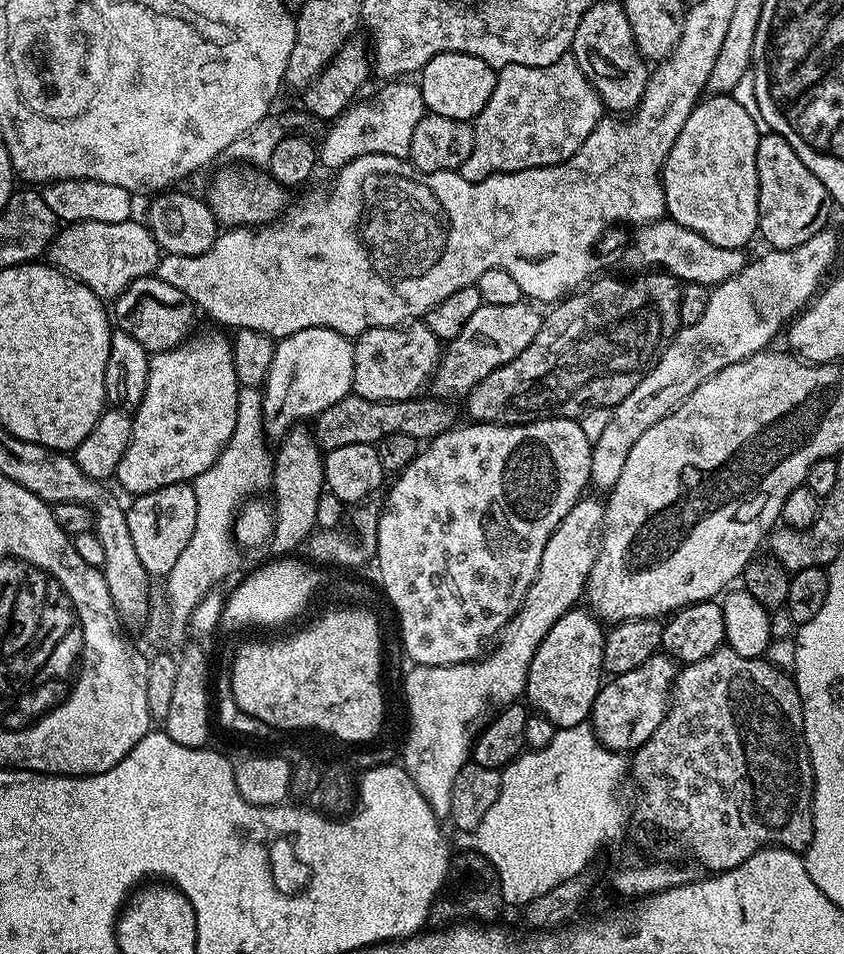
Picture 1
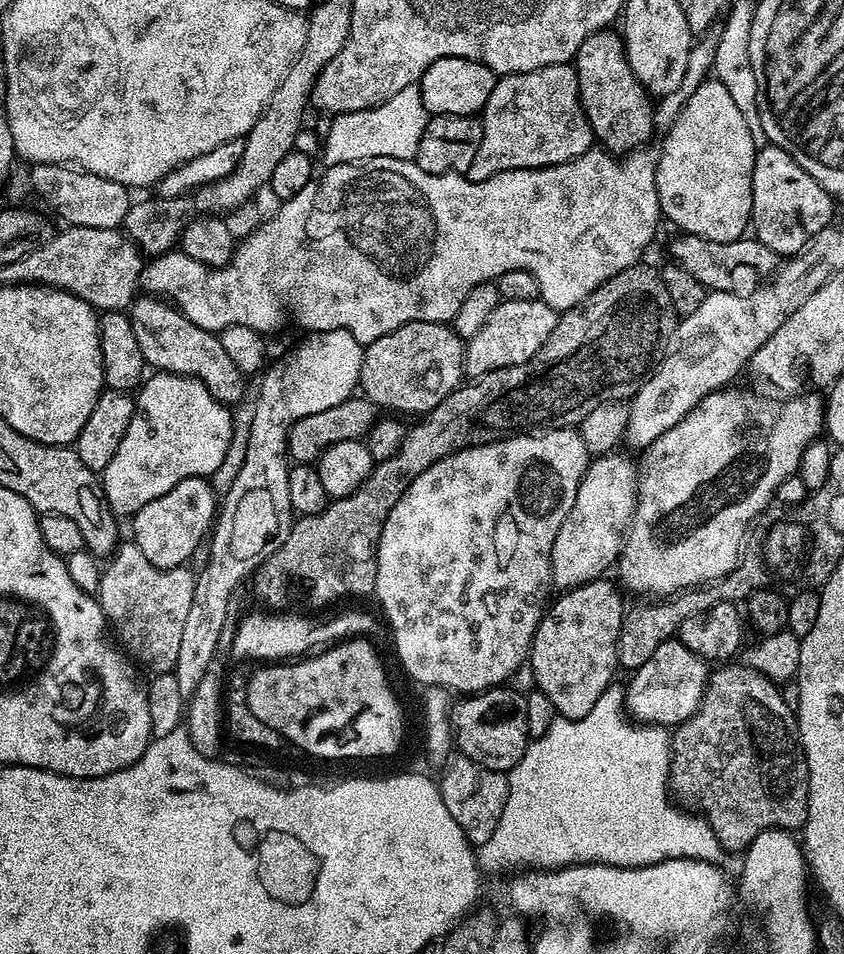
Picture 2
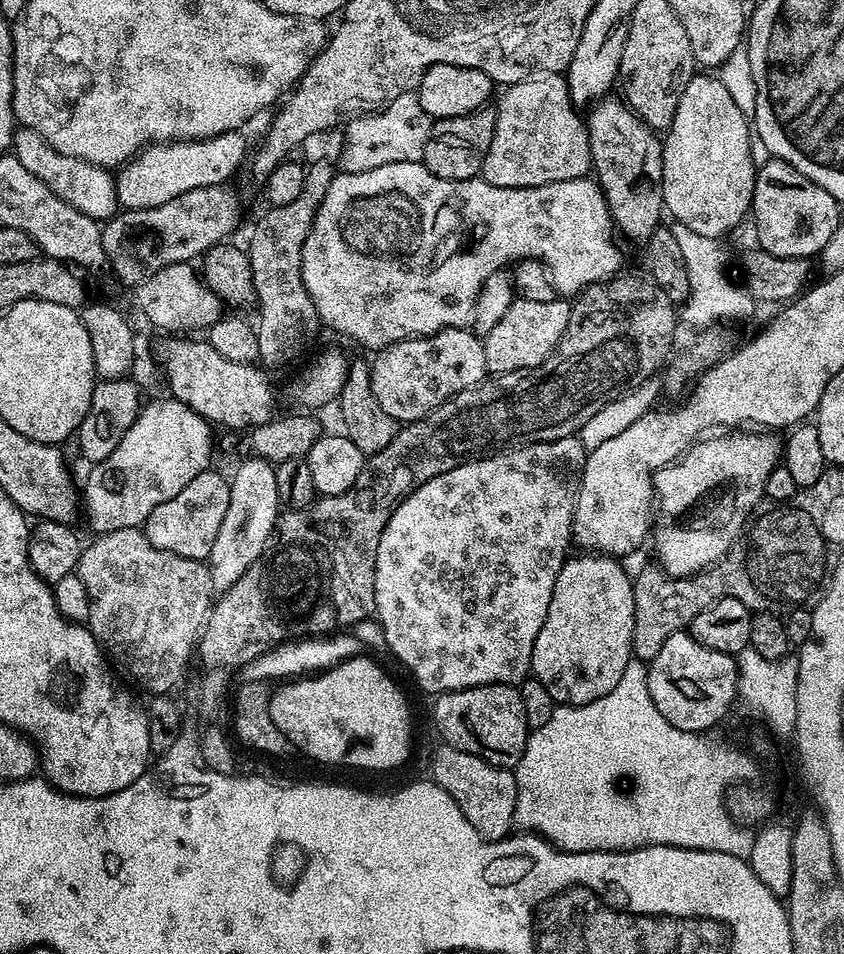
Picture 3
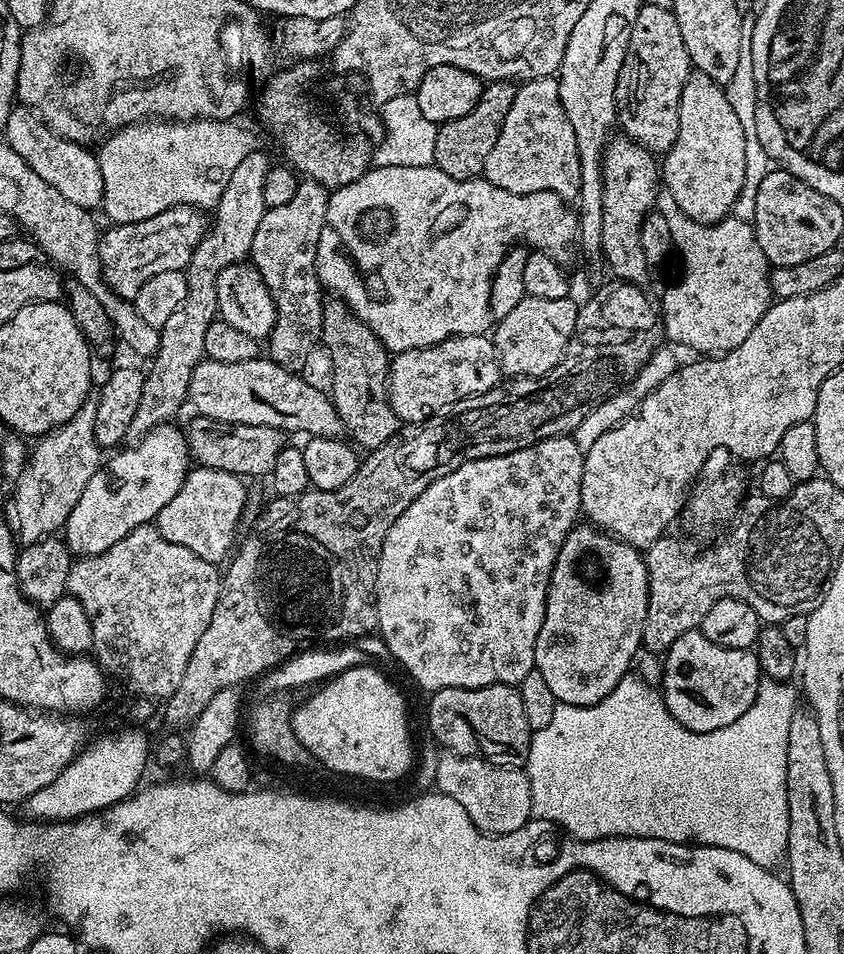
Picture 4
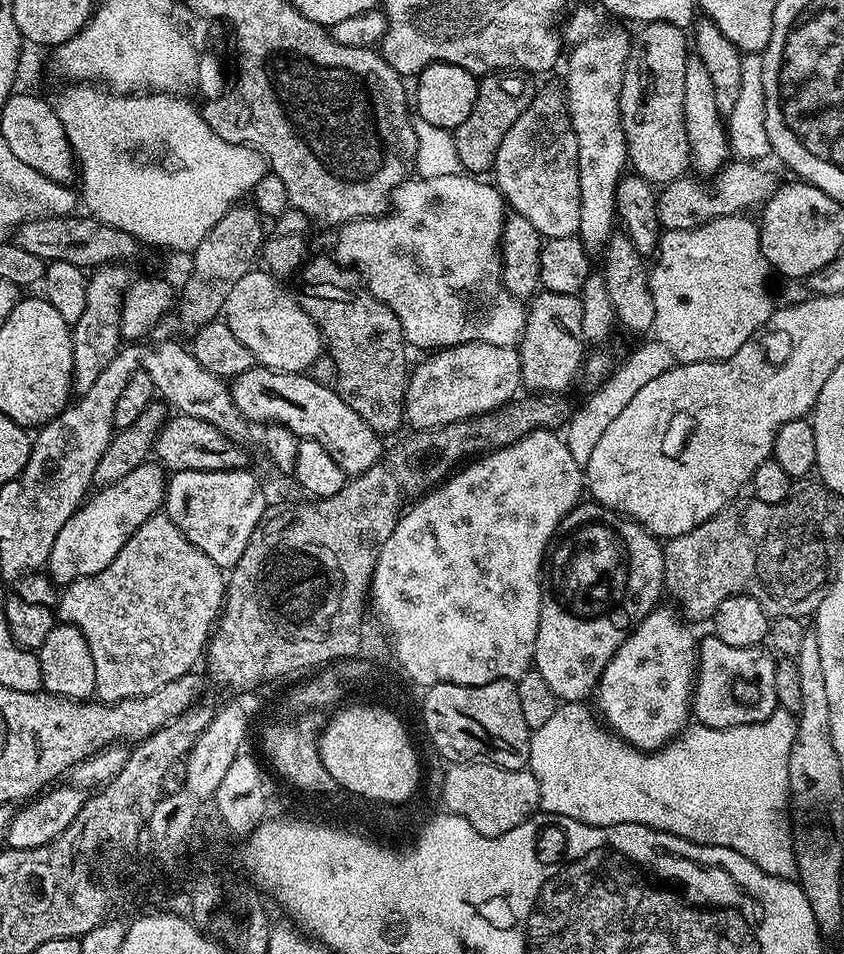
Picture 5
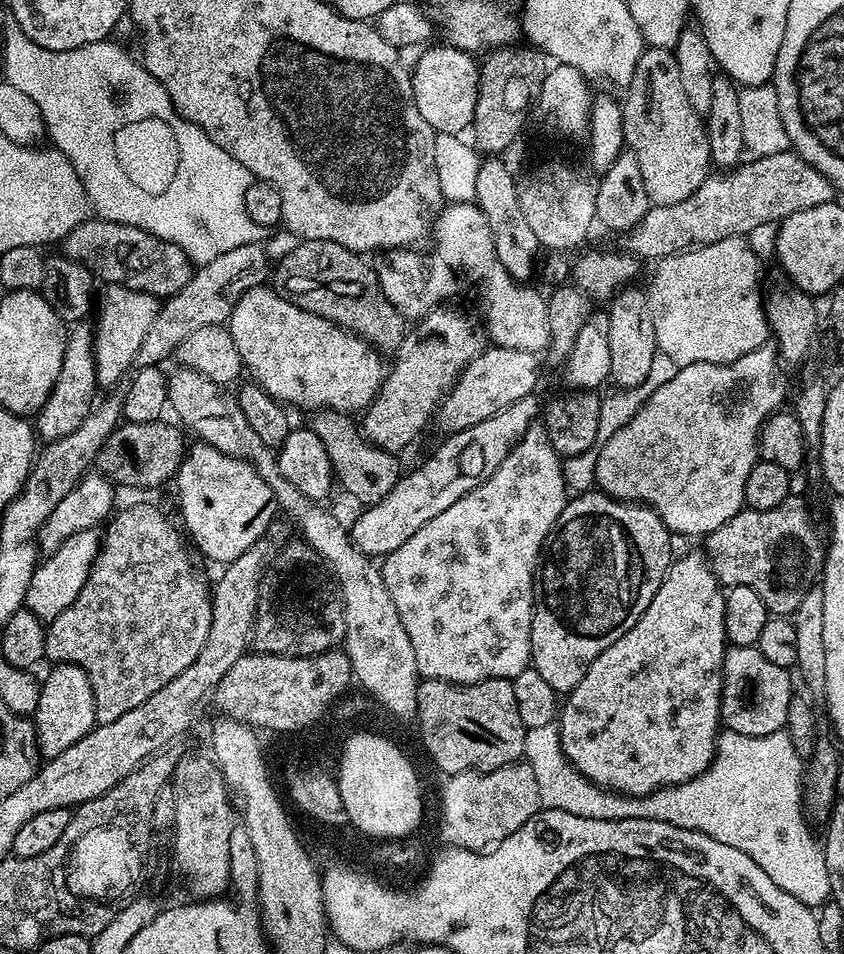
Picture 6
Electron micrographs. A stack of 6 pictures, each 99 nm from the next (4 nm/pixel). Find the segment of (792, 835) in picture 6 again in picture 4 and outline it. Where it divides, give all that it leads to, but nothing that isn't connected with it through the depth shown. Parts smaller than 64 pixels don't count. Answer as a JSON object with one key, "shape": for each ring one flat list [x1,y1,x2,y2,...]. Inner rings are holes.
{"shape":[[629,674,596,704,579,708,557,703,550,724,533,732,530,742,526,771,533,817,548,820,562,830,568,824,568,812,576,812,576,828,580,828,580,812,592,808,595,840,637,836,734,850,734,854,742,854,758,866,775,869,788,851,788,800,772,800,776,786,774,770,768,770,766,756,766,678,761,679,754,702,742,718,722,726,722,730,709,732,692,732,679,724,666,710,663,695,653,685,652,688,642,677],[576,732,584,732,580,736,584,748,576,748]]}

